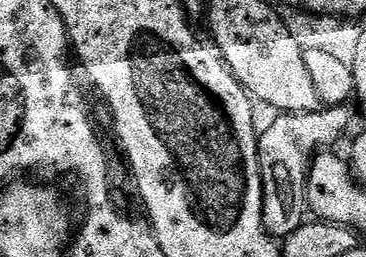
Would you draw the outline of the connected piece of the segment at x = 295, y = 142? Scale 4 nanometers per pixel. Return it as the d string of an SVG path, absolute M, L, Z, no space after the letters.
M329 106L316 112L291 112L274 115L274 120L264 129L260 129L257 137L257 154L259 170L261 171L261 186L263 188L263 226L274 238L290 236L307 220L307 205L305 203L305 181L309 165L318 150L330 147L329 143L340 134L341 128L349 124L349 111L345 106Z

